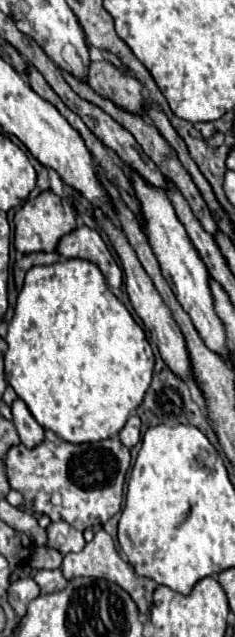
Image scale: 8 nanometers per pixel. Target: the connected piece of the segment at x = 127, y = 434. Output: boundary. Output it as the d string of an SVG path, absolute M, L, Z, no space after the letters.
M131 415L131 417L127 419L127 423L125 423L125 427L123 427L121 433L119 433L123 445L127 445L129 449L135 447L135 445L139 443L139 439L141 439L139 429L141 429L141 419L139 419L137 415Z

